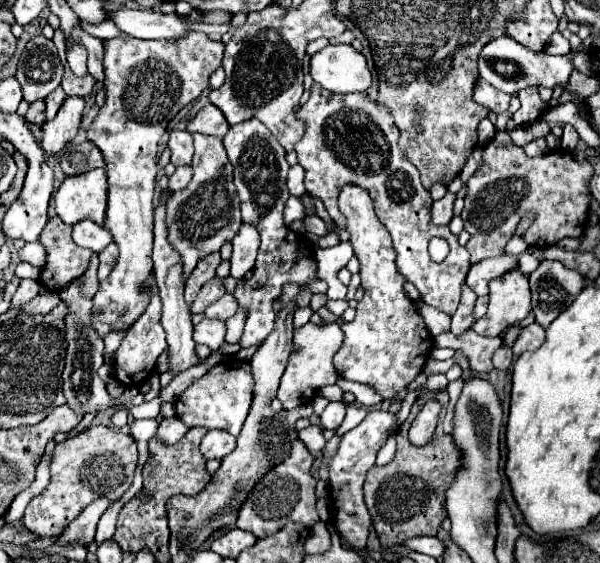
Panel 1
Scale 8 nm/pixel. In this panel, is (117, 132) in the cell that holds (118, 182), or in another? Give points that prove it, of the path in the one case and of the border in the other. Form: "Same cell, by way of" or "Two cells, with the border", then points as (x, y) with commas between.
Same cell, by way of (127, 158)

